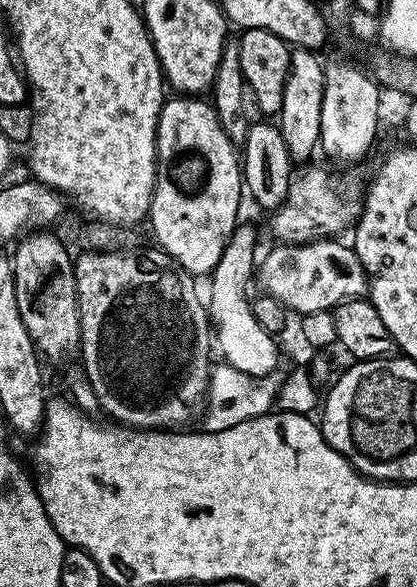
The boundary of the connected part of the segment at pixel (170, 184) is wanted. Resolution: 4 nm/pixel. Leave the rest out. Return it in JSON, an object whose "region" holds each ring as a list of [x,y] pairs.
{"region":[[[171,97],[159,114],[155,146],[155,188],[151,198],[149,224],[160,248],[166,251],[182,270],[193,277],[210,276],[221,261],[227,241],[235,234],[239,215],[239,198],[244,198],[241,159],[237,147],[225,135],[214,106],[203,97]]]}

